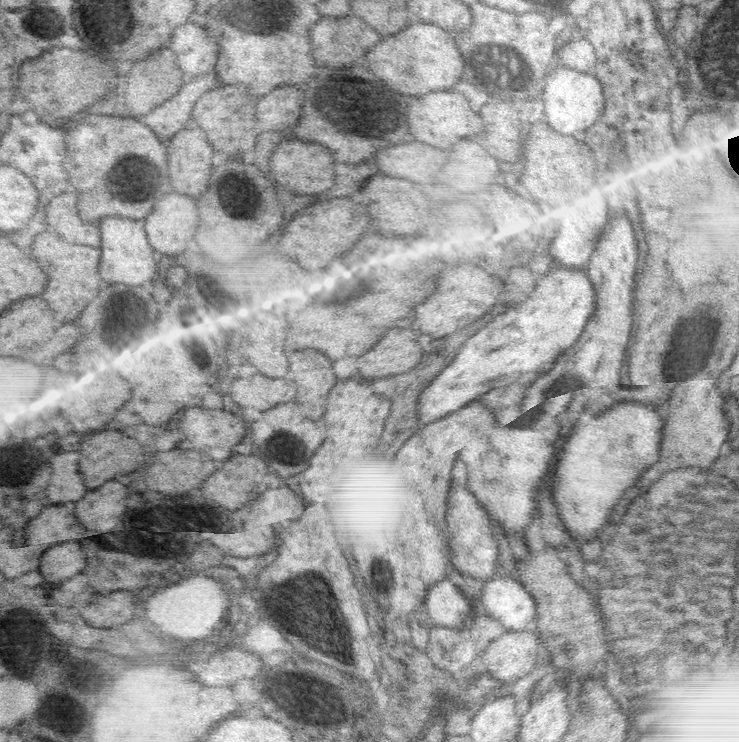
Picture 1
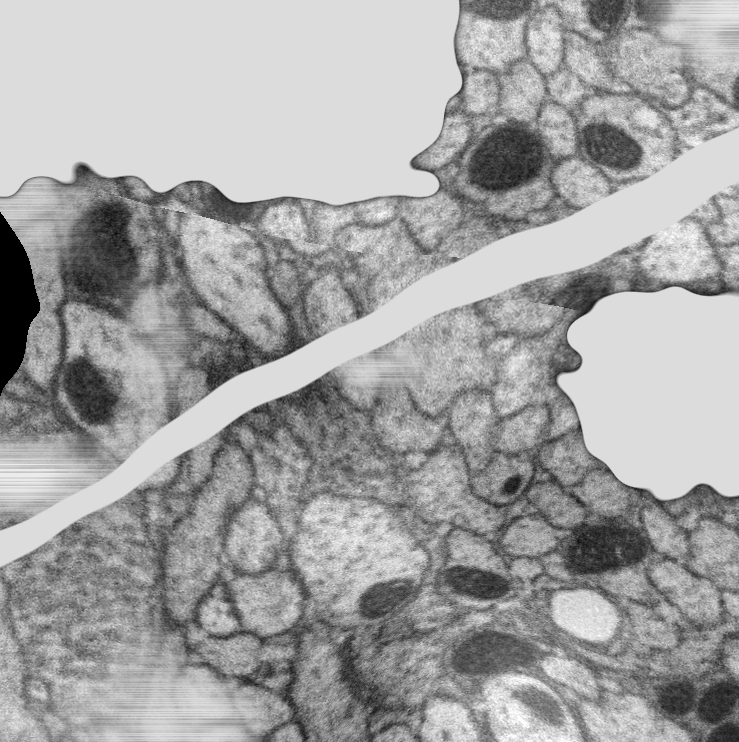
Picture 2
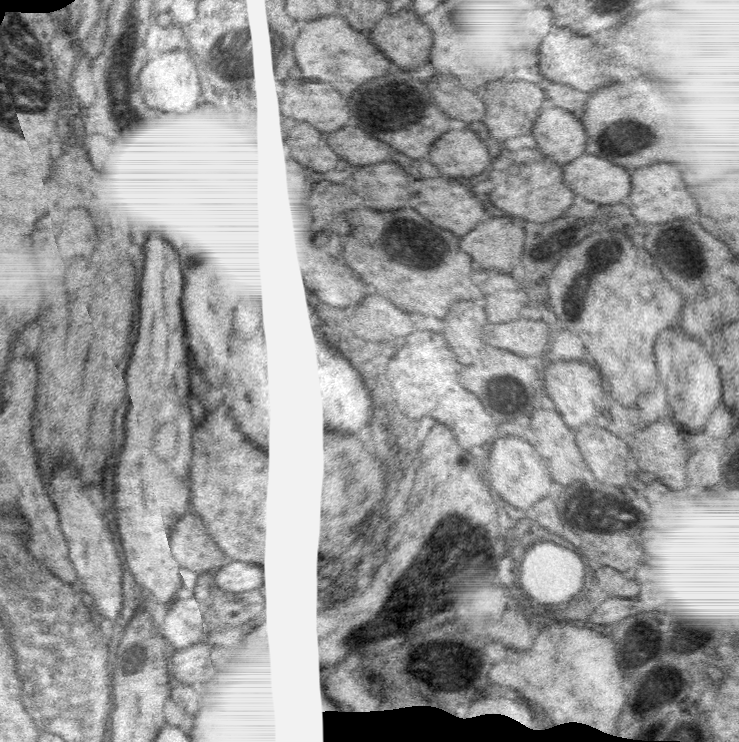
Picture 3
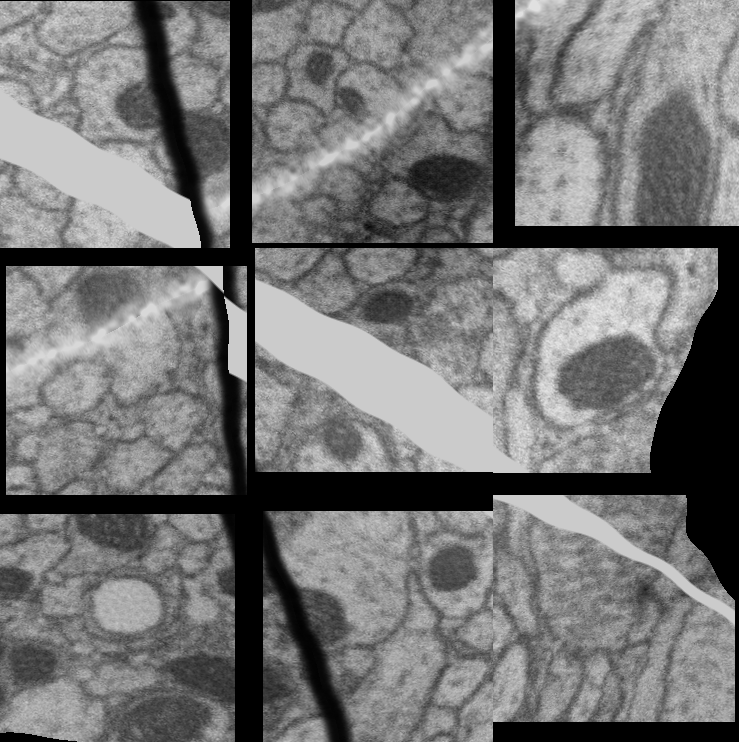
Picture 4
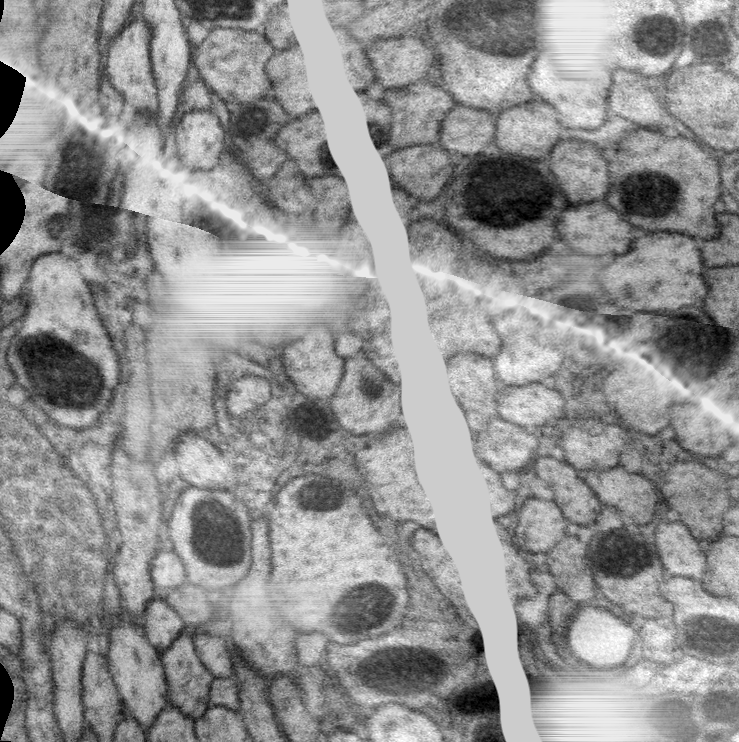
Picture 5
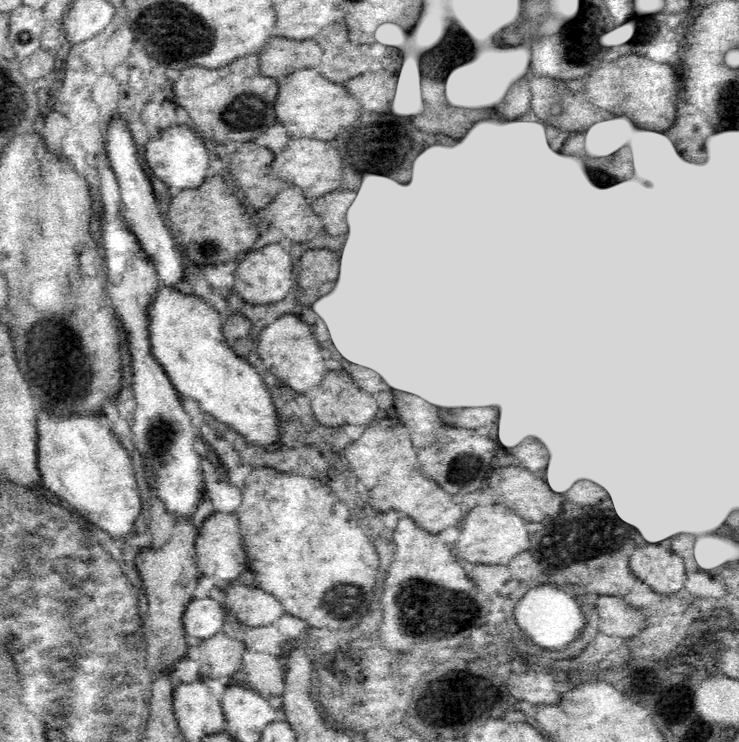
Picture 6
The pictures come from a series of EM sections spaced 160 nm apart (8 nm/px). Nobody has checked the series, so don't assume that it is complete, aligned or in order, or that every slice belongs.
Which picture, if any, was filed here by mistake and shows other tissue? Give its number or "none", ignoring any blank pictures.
none

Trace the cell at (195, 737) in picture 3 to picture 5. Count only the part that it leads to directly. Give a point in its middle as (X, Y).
(211, 650)

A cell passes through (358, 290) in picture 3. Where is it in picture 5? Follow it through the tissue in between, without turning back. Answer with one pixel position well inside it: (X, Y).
(313, 364)

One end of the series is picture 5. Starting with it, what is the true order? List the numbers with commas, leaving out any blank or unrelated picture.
5, 4, 2, 6, 1, 3

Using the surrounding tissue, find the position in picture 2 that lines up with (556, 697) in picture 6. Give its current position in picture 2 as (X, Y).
(583, 680)

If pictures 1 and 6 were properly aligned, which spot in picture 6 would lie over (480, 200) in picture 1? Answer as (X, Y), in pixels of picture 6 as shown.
(295, 247)

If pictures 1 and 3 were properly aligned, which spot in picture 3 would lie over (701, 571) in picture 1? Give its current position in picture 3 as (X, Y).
(16, 619)

